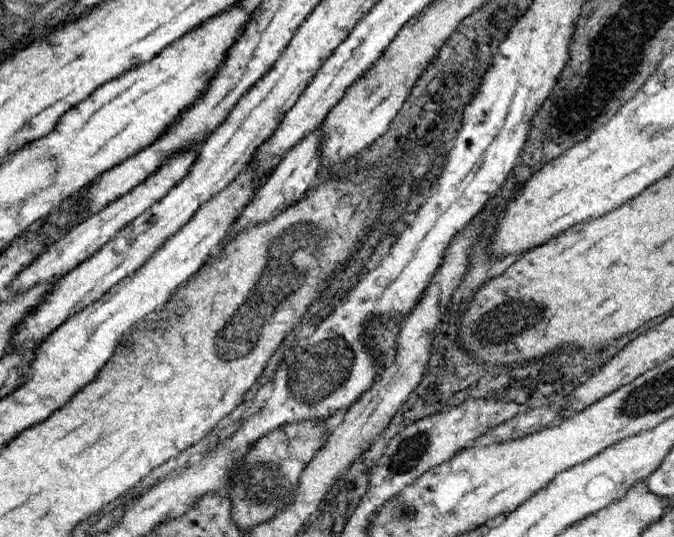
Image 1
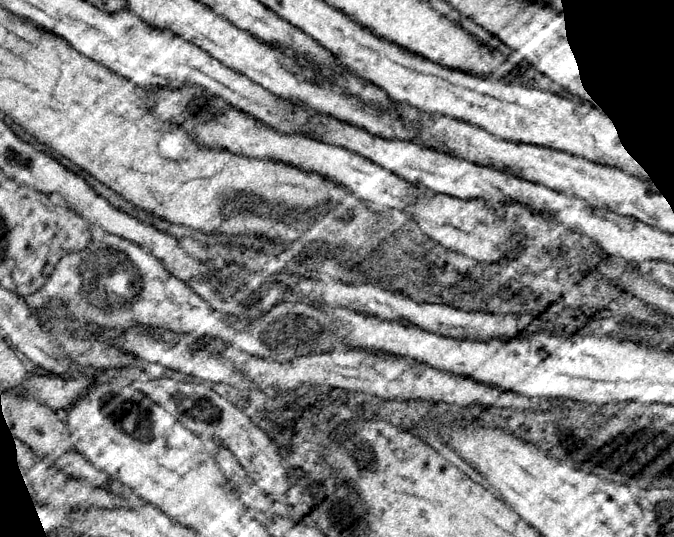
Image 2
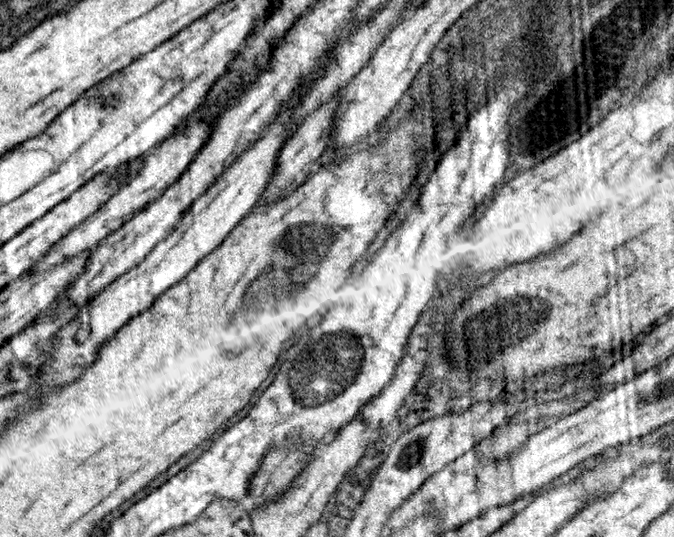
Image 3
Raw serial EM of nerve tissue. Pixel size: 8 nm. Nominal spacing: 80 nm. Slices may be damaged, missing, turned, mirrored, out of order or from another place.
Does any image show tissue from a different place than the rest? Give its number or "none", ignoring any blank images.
none

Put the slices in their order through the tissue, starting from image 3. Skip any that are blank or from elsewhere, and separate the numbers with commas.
3, 1, 2

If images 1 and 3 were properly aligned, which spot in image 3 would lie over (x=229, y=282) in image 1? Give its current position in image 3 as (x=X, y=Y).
(x=222, y=285)

